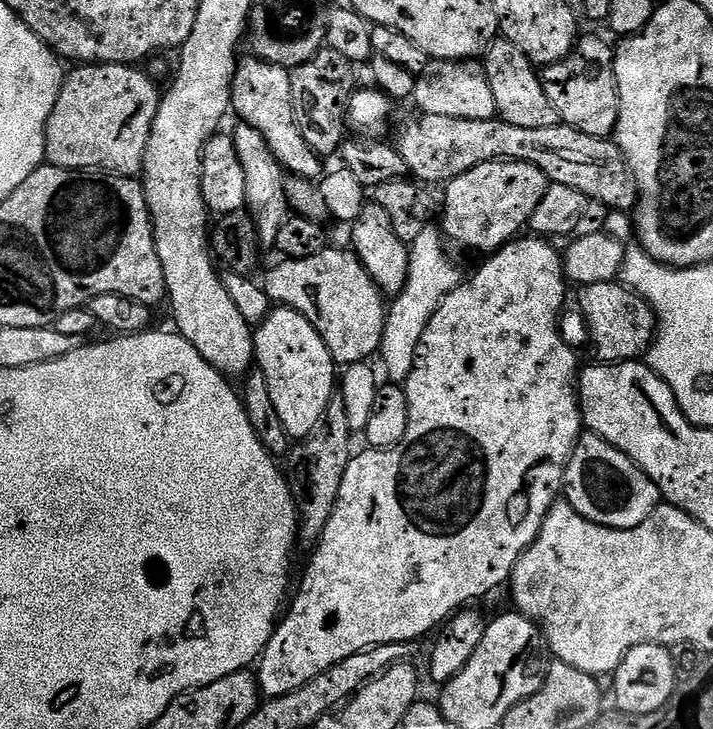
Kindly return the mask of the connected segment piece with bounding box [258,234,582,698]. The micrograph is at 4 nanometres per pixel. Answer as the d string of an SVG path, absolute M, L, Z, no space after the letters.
M524 234L515 240L508 241L503 248L496 249L487 257L488 260L472 277L465 279L461 284L451 292L447 298L440 303L438 310L434 314L434 318L430 318L430 322L426 326L426 334L422 334L422 342L416 351L416 361L410 370L408 379L404 381L402 387L406 398L410 402L410 426L406 426L406 434L402 438L402 442L393 448L368 448L364 452L357 451L353 455L351 462L346 466L346 474L342 474L342 490L338 490L338 502L332 511L330 522L326 522L326 530L320 535L318 543L315 545L316 553L312 556L312 561L308 564L308 569L304 572L304 581L300 584L300 589L291 597L290 603L287 605L287 615L277 623L276 632L270 638L270 642L264 647L264 653L260 655L258 661L258 683L260 691L265 697L285 696L294 690L298 690L302 686L306 686L306 682L310 682L314 678L318 678L326 670L330 670L330 666L338 666L338 662L342 662L346 658L350 658L350 654L358 654L364 652L367 648L373 648L379 644L407 644L409 642L417 642L423 638L427 632L435 633L449 618L461 611L471 600L480 600L487 592L492 592L495 588L500 588L509 583L512 578L512 571L518 562L518 558L522 558L522 554L535 540L542 530L542 522L546 518L546 514L552 509L552 505L556 503L561 495L564 487L564 471L568 469L568 460L572 457L572 452L576 448L582 435L582 421L580 418L580 398L578 395L578 363L576 364L576 352L570 345L564 341L564 336L560 333L560 311L564 308L564 299L568 296L569 281L564 275L564 262L559 251L555 252L551 248L547 239L541 238L535 234Z

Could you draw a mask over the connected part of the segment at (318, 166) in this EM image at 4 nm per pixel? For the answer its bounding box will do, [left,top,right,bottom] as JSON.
[231,59,326,181]

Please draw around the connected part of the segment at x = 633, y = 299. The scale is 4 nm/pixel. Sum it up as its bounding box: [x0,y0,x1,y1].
[580,283,656,364]

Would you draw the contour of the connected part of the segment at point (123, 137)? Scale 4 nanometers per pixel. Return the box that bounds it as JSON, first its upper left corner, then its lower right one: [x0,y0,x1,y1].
[44,62,161,178]

